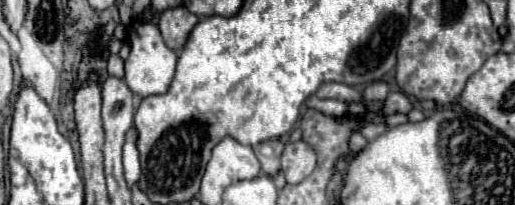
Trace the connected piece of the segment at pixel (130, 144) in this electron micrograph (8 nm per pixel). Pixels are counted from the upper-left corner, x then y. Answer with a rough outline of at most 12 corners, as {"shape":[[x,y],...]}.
{"shape":[[137,129],[125,135],[123,169],[129,187],[139,181]]}

